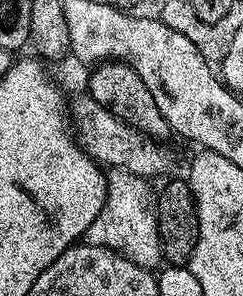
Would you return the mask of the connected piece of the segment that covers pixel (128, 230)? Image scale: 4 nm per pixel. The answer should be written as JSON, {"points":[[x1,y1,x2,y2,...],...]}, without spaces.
{"points":[[126,168,109,169,106,172,106,201,100,214,96,214,96,222,88,226,84,240,92,246,121,252,140,267,154,270,163,263,162,247,158,237,156,196,146,184,149,184,147,177,132,174]]}

